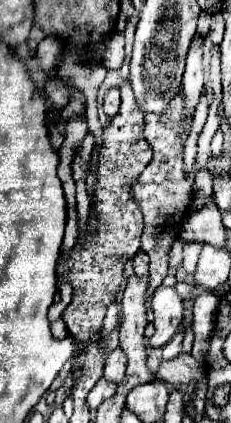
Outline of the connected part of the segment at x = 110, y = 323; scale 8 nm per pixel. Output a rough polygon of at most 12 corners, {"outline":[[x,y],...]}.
{"outline":[[119,304],[107,308],[101,338],[109,336],[119,324]]}

